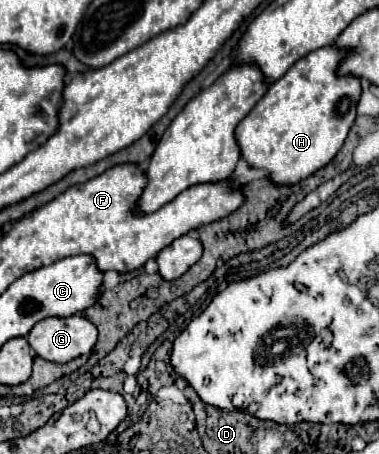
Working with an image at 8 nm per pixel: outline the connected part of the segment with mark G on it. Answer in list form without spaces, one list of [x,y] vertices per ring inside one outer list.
[[[74,314],[70,318],[46,318],[38,322],[28,334],[28,344],[40,358],[64,364],[90,354],[96,336],[96,326],[88,318]]]

